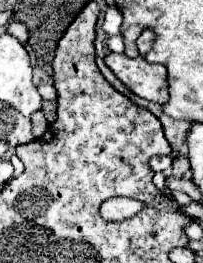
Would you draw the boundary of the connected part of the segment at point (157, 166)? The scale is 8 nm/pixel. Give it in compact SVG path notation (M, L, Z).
M152 156L152 158L148 160L148 164L150 164L150 168L152 168L154 172L164 172L164 170L170 168L172 158L170 158L170 156Z

